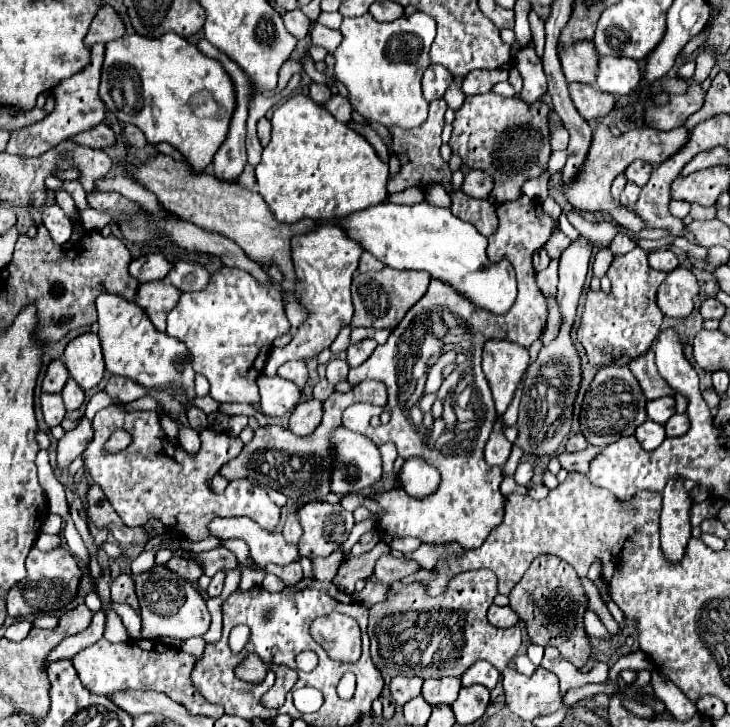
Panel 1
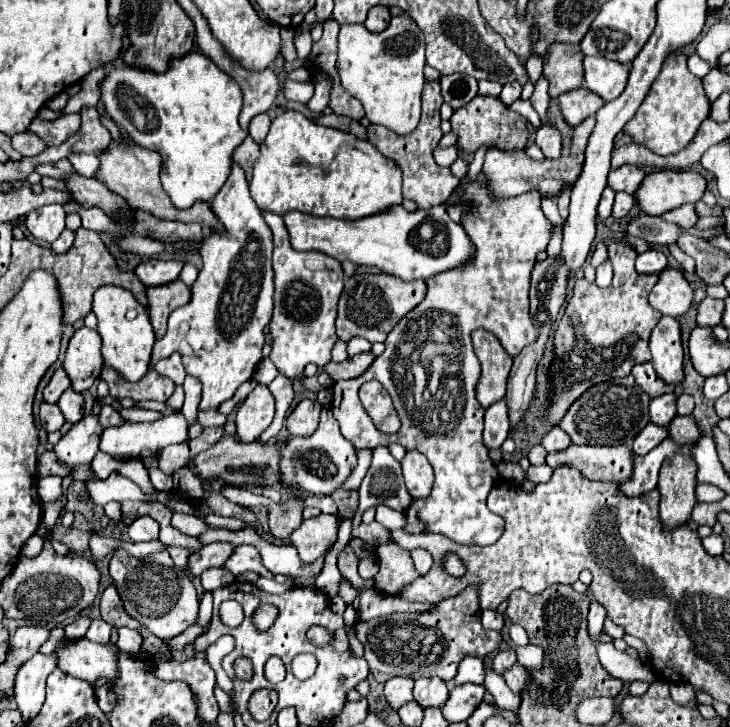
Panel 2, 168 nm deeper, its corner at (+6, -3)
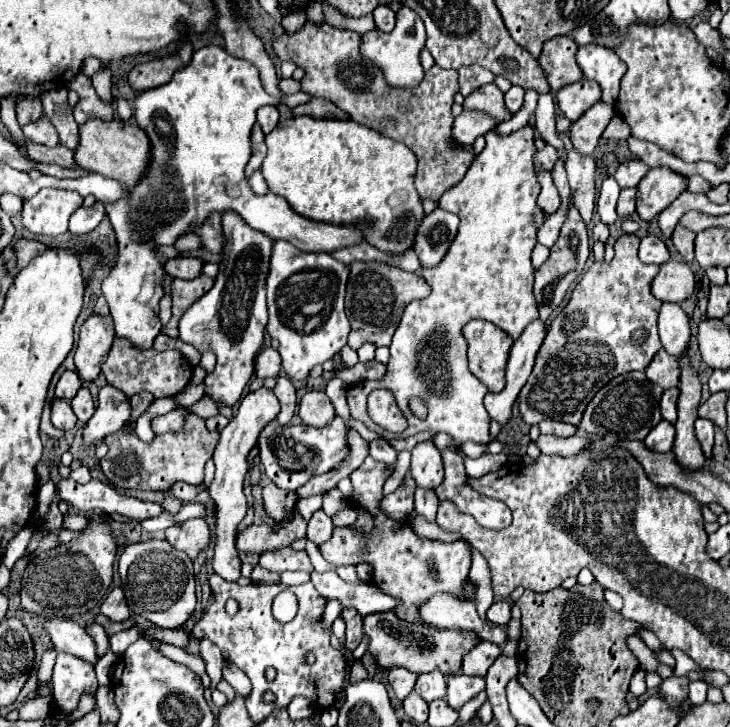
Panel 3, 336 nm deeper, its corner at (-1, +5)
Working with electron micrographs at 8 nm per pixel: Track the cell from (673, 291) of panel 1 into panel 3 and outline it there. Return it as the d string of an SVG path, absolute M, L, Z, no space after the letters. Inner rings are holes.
M668 260L652 280L652 294L662 302L684 302L694 292L694 274L684 262Z

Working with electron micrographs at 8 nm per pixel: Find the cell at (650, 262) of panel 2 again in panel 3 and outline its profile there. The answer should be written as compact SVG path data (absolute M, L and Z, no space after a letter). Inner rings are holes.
M646 236L640 240L640 260L644 264L664 264L670 260L666 244L656 236Z

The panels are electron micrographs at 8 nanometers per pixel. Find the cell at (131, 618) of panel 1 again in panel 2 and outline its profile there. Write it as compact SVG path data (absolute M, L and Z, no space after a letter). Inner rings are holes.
M121 628L119 630L119 640L117 640L117 648L123 652L139 652L143 644L143 638L139 632L129 630L129 628Z

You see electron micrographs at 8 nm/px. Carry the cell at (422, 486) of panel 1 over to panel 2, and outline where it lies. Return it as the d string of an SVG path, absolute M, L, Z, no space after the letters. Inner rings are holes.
M411 450L401 460L401 466L409 494L413 498L427 498L433 488L433 468L427 458L421 452Z

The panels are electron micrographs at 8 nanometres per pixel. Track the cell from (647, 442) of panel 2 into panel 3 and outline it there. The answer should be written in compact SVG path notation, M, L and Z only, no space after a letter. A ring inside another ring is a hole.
M660 420L644 438L644 444L654 452L670 452L674 442L674 426L666 420Z

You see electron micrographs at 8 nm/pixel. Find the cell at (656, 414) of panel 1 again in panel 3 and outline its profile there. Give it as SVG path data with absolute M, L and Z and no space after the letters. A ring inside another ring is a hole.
M668 388L668 390L664 390L662 400L660 400L662 418L668 420L668 422L672 422L672 424L676 422L676 402L678 402L678 394L680 394L678 388Z

